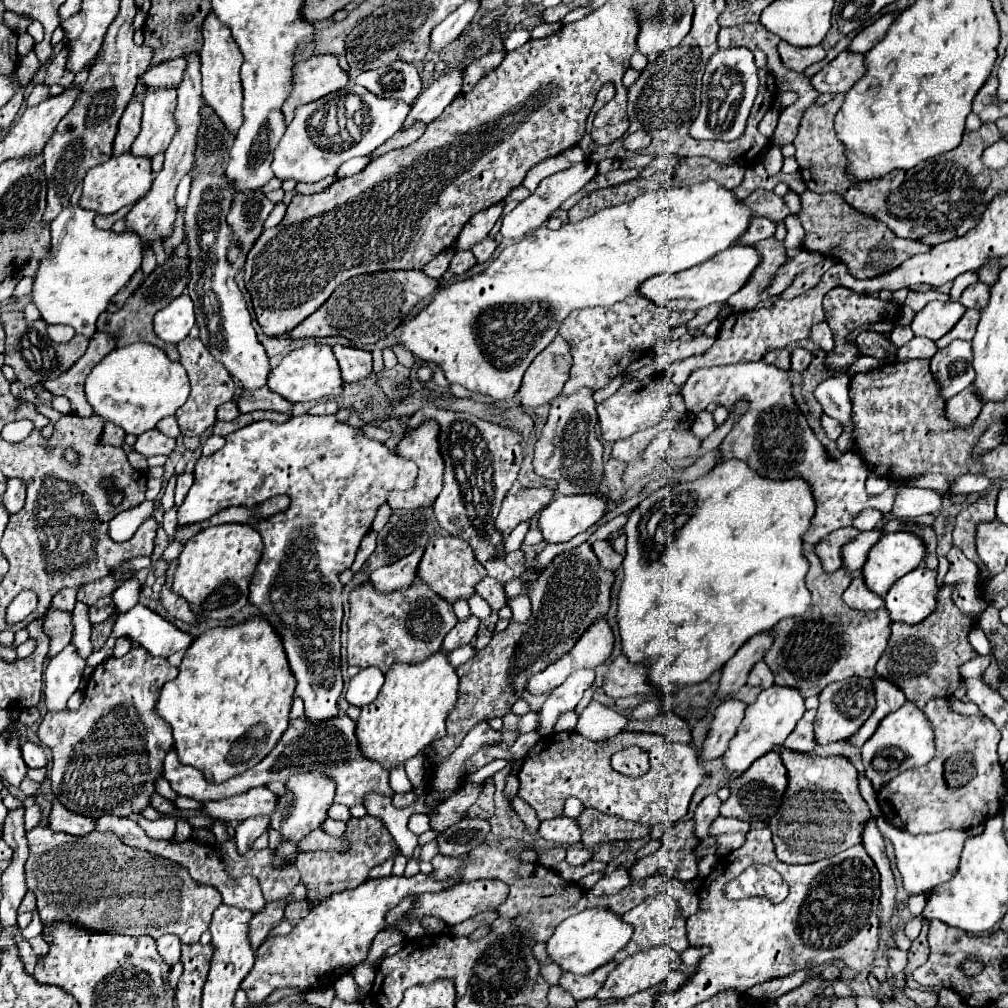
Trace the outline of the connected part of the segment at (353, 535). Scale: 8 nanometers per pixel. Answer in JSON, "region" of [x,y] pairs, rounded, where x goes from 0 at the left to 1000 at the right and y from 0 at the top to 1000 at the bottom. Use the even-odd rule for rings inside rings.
{"region":[[[300,411],[300,413],[294,413],[290,415],[288,419],[284,421],[274,421],[274,419],[268,419],[268,417],[258,417],[258,419],[252,419],[248,423],[242,423],[230,431],[224,433],[224,440],[208,450],[208,452],[198,452],[196,458],[194,458],[194,464],[192,464],[192,480],[188,484],[188,488],[185,490],[185,496],[183,500],[179,502],[177,506],[177,520],[183,522],[183,520],[192,520],[192,518],[202,518],[206,516],[208,512],[212,512],[214,508],[218,508],[218,504],[226,504],[226,502],[252,502],[260,496],[266,496],[274,490],[286,490],[290,494],[290,500],[284,508],[278,508],[270,514],[264,514],[264,516],[248,516],[246,520],[250,520],[258,530],[260,530],[260,536],[262,536],[262,548],[260,548],[260,554],[254,562],[254,567],[250,571],[250,577],[248,577],[248,597],[252,601],[258,603],[260,611],[276,625],[276,629],[282,633],[282,643],[284,643],[284,649],[286,649],[286,655],[288,655],[288,663],[296,675],[294,679],[294,690],[298,690],[302,694],[302,700],[304,700],[304,706],[302,710],[308,712],[308,714],[323,714],[327,710],[333,710],[335,708],[335,702],[333,702],[333,694],[337,690],[337,687],[340,685],[341,677],[339,669],[337,669],[337,619],[339,619],[339,579],[335,577],[335,569],[345,565],[351,558],[351,552],[353,552],[353,546],[355,546],[355,540],[359,536],[359,532],[367,526],[367,520],[371,516],[371,510],[373,510],[373,504],[377,500],[383,498],[383,490],[387,486],[405,486],[409,480],[411,480],[411,472],[413,472],[415,464],[411,458],[405,458],[405,456],[399,456],[395,454],[391,448],[387,448],[379,438],[373,438],[373,437],[367,437],[363,433],[359,433],[359,429],[355,425],[349,425],[345,421],[339,421],[335,419],[331,413],[310,413],[310,411]]]}

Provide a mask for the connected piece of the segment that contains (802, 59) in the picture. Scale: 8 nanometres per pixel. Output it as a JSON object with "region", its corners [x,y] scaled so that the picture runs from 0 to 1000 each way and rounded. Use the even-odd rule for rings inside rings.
{"region":[[[778,40],[772,44],[772,54],[774,54],[778,65],[784,67],[784,69],[790,69],[790,71],[798,71],[804,63],[808,63],[808,62],[812,62],[819,56],[815,46],[790,48],[790,46],[784,46]]]}

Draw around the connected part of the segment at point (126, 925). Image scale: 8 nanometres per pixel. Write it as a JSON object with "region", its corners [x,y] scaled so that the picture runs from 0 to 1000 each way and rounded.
{"region":[[[32,821],[32,823],[26,825],[26,831],[28,831],[28,839],[30,839],[30,849],[28,849],[28,855],[26,855],[26,877],[28,877],[28,883],[32,883],[36,887],[36,891],[38,891],[38,903],[40,903],[40,911],[44,915],[44,933],[46,935],[50,935],[48,919],[50,919],[52,913],[69,913],[69,915],[79,915],[85,921],[93,921],[93,923],[99,923],[99,925],[113,925],[113,927],[127,927],[127,929],[147,927],[151,931],[159,931],[163,927],[175,927],[175,929],[179,929],[181,937],[194,937],[198,933],[200,925],[206,923],[208,913],[210,913],[210,905],[220,897],[218,885],[208,881],[208,879],[196,877],[187,867],[187,861],[183,861],[183,859],[179,859],[179,857],[175,857],[175,855],[171,855],[167,851],[149,847],[145,843],[131,841],[131,839],[123,837],[121,833],[117,833],[111,825],[89,825],[85,829],[69,829],[69,827],[50,825],[48,821]]]}

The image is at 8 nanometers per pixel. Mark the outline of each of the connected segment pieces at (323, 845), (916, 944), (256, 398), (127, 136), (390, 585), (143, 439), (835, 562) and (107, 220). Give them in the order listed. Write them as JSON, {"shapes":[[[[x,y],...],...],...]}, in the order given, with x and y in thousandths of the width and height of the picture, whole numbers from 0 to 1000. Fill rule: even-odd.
{"shapes":[[[[319,821],[308,825],[308,829],[304,829],[304,833],[300,833],[300,843],[331,843],[331,841],[341,841],[343,835],[339,831],[329,831],[325,829]]],[[[917,917],[913,929],[905,935],[905,940],[903,940],[903,944],[901,944],[901,958],[899,958],[899,962],[897,962],[895,966],[887,968],[889,978],[895,980],[895,978],[897,978],[897,970],[899,970],[907,960],[915,958],[915,956],[921,952],[921,935],[919,935],[919,925],[921,925],[921,917]]],[[[260,385],[256,389],[240,389],[236,397],[236,407],[240,411],[252,409],[252,407],[272,407],[272,409],[290,409],[292,399],[276,393],[274,389],[268,389],[268,385]]],[[[131,99],[127,107],[123,109],[123,115],[119,117],[119,123],[117,123],[117,135],[113,139],[113,153],[129,149],[131,141],[135,139],[139,131],[139,119],[141,119],[141,101]]],[[[421,542],[413,544],[407,552],[391,558],[391,560],[385,560],[385,562],[371,565],[367,569],[369,579],[377,587],[389,587],[395,583],[405,583],[415,573],[415,560],[419,556],[419,550],[421,550]]],[[[153,425],[153,427],[137,433],[137,438],[133,440],[133,446],[137,450],[141,450],[143,454],[149,454],[149,452],[155,452],[155,450],[167,452],[173,446],[173,442],[175,442],[173,435],[167,435],[159,427]]],[[[843,522],[843,524],[835,524],[831,528],[825,528],[823,532],[819,532],[819,536],[815,536],[815,540],[810,542],[810,550],[815,556],[815,562],[819,567],[827,567],[831,563],[837,562],[835,556],[835,542],[841,540],[843,536],[847,536],[853,530],[851,524]]],[[[125,204],[108,214],[95,213],[93,217],[93,222],[98,227],[109,228],[113,221],[123,216],[125,212],[130,208],[130,206],[131,204]]]]}

